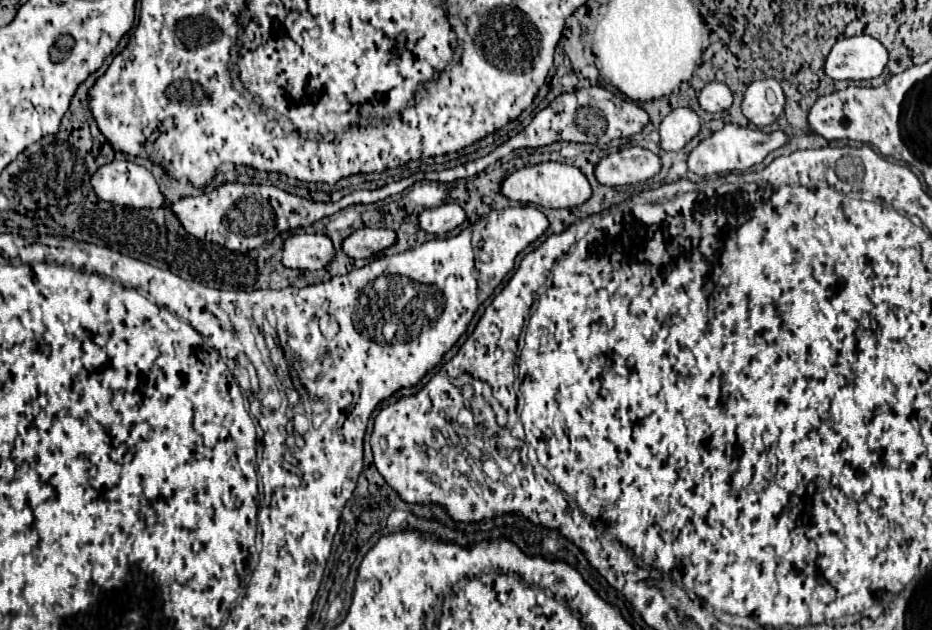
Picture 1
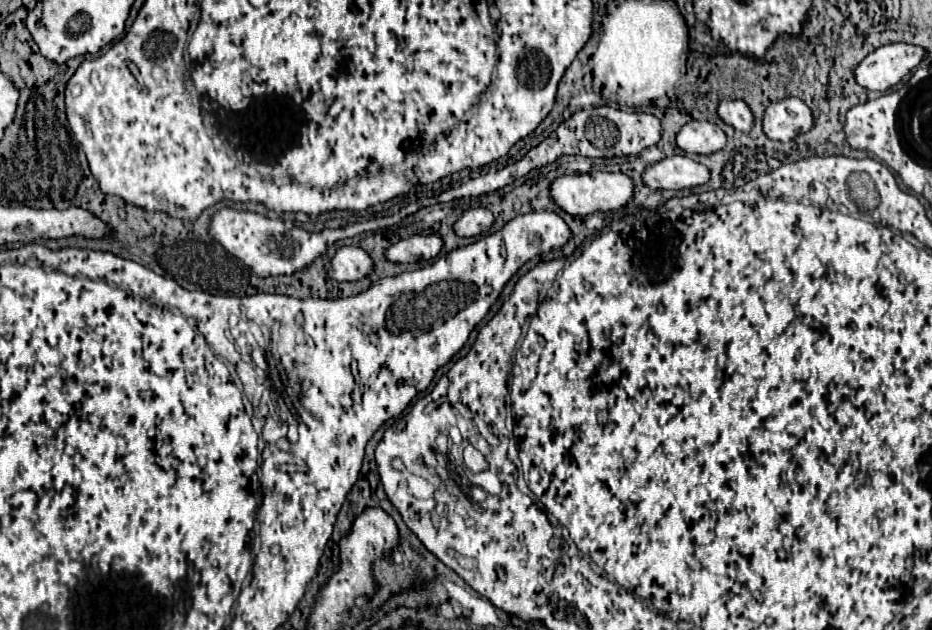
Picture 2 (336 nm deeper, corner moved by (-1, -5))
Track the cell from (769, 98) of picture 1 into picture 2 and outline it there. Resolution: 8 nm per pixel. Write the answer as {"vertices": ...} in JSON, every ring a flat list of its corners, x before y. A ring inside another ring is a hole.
{"vertices":[[783,98,767,106,763,114,763,132,771,140,793,140,797,134,813,126,813,116,805,102,797,98]]}

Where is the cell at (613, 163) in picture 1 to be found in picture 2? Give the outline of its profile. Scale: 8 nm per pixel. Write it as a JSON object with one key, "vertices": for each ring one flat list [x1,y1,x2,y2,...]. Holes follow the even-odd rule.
{"vertices":[[669,156,647,166,641,178,643,184,653,190,683,190,705,184,709,180,709,170,687,156]]}

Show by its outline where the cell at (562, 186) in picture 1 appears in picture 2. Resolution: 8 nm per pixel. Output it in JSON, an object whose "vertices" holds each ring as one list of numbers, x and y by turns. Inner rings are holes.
{"vertices":[[591,172,591,174,565,174,551,182,551,198,555,204,571,216,587,216,593,212,607,212,627,204,633,196,633,182,625,174,613,172]]}

